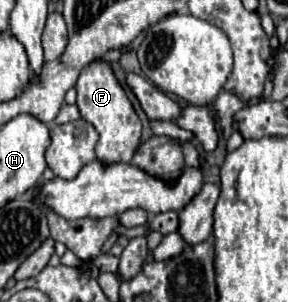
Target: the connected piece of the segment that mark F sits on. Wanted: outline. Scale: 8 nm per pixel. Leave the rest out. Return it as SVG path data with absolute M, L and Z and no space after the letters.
M96 60L92 64L88 64L78 82L76 82L76 92L78 92L78 100L76 106L82 114L82 118L86 122L90 122L98 134L100 140L96 144L96 156L104 166L110 164L118 164L118 162L130 162L138 144L140 144L140 136L142 136L142 124L140 118L136 116L126 92L122 90L122 86L118 84L118 80L114 78L110 66L102 60Z

